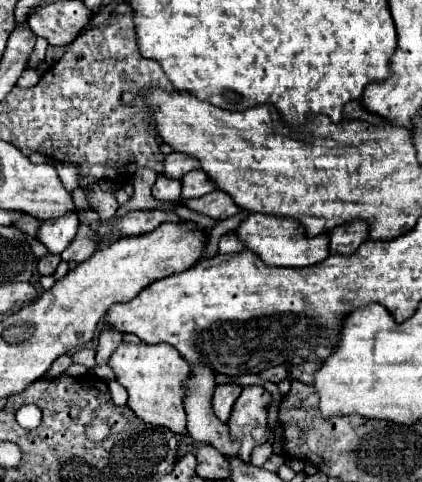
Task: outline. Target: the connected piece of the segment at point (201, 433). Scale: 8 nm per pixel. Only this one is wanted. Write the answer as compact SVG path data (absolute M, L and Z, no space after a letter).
M192 366L192 376L186 384L186 414L188 414L188 434L202 444L210 444L228 458L236 458L240 452L240 442L230 436L228 424L220 422L210 404L214 390L214 374L208 368Z

